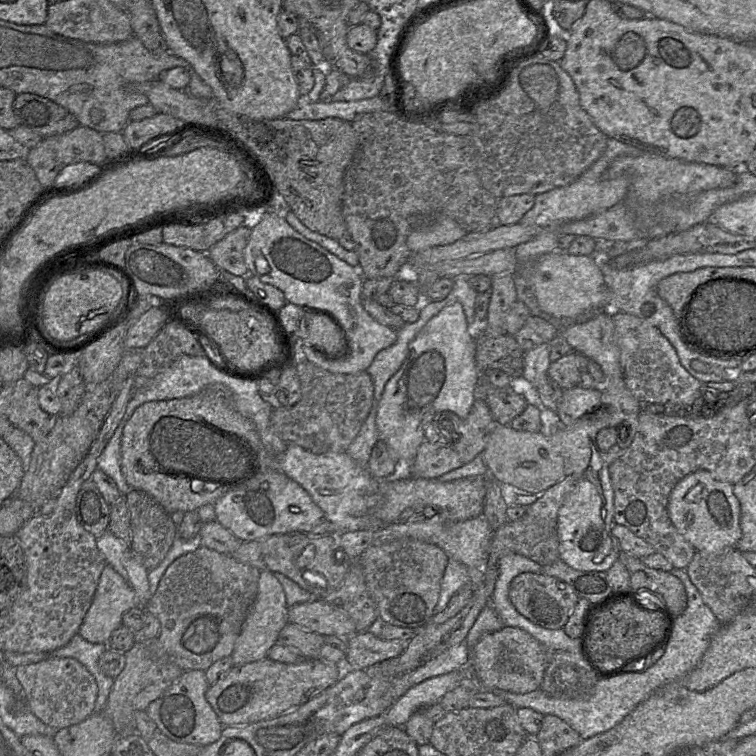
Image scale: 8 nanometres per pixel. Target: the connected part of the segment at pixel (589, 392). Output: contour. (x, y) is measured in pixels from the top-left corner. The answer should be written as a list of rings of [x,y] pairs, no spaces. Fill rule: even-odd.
[[[577,385],[563,390],[557,410],[561,425],[573,425],[577,419],[595,411],[600,405],[600,388],[585,389]]]

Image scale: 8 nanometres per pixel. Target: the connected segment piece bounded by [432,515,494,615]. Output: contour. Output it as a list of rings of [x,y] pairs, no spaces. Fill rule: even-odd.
[[[481,515],[447,525],[438,536],[433,537],[432,543],[440,547],[449,558],[441,581],[439,599],[434,608],[434,615],[442,612],[451,597],[469,582],[468,570],[470,568],[484,568],[493,532],[487,519]]]

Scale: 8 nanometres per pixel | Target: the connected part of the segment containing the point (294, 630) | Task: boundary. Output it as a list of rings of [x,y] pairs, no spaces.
[[[287,623],[280,631],[277,643],[298,650],[304,658],[320,658],[324,636]]]

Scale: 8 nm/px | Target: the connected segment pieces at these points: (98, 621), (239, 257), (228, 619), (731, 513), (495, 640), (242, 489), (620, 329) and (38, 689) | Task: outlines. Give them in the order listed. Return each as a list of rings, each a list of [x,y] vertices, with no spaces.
[[[106,565],[78,634],[90,643],[107,644],[112,632],[122,625],[123,614],[134,607],[137,607],[134,590]]]
[[[242,225],[215,243],[206,253],[219,270],[226,270],[237,276],[249,272],[244,260],[244,250],[251,235],[251,228]]]
[[[205,546],[175,559],[166,569],[156,592],[145,607],[146,612],[160,622],[159,634],[151,640],[149,651],[154,657],[168,658],[184,672],[206,671],[216,661],[231,656],[246,616],[256,600],[260,572],[254,566]]]
[[[698,470],[688,474],[673,487],[669,495],[667,510],[677,531],[694,547],[696,552],[722,554],[725,549],[735,547],[742,537],[740,503],[733,493],[733,484],[715,479],[706,470]]]
[[[504,626],[480,638],[472,649],[470,665],[480,691],[504,690],[525,694],[540,688],[545,669],[551,662],[548,651],[528,632]]]
[[[281,470],[256,474],[247,483],[230,490],[216,501],[216,520],[241,542],[276,534],[309,533],[324,520],[324,513],[310,494]]]
[[[612,312],[612,319],[625,385],[640,404],[662,404],[666,415],[698,417],[706,401],[705,383],[684,369],[667,338],[656,327],[635,315]]]
[[[51,658],[19,665],[16,677],[29,710],[43,723],[60,730],[78,724],[94,713],[97,684],[92,674],[74,658]]]

